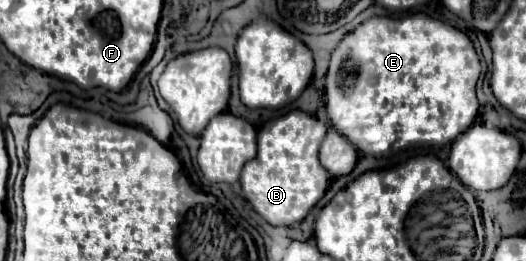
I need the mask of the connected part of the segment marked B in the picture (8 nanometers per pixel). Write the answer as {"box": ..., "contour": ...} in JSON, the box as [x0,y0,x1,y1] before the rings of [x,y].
{"box":[241,110,331,226],"contour":[[[291,110],[259,130],[257,156],[243,166],[241,188],[255,212],[269,224],[291,226],[301,222],[325,194],[331,180],[317,158],[325,134],[327,126],[303,110]]]}

